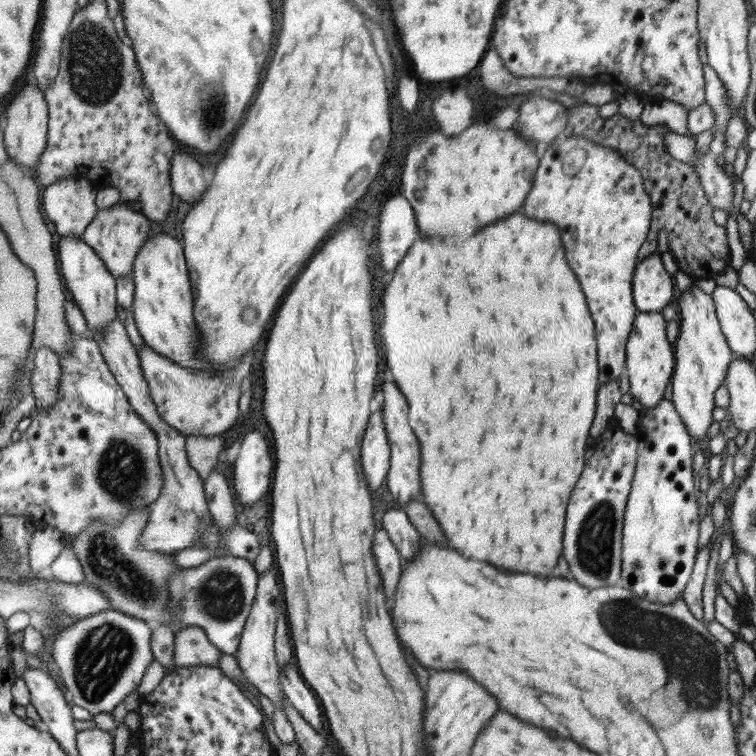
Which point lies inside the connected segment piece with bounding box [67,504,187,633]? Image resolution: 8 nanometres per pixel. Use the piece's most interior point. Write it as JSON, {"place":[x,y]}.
{"place":[134,579]}

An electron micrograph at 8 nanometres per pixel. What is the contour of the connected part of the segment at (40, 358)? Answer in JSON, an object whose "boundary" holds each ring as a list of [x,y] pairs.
{"boundary":[[[39,347],[33,354],[30,392],[35,395],[35,409],[46,409],[58,396],[60,375],[58,356],[47,347]]]}

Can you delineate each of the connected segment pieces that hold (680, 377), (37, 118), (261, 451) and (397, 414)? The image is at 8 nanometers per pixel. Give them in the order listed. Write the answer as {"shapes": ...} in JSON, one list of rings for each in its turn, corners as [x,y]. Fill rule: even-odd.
{"shapes":[[[[692,279],[692,285],[690,288],[685,289],[682,293],[680,293],[679,298],[677,298],[677,323],[679,326],[678,335],[675,339],[675,342],[672,345],[672,349],[674,350],[674,369],[670,378],[671,382],[671,390],[672,390],[672,399],[670,400],[672,402],[672,405],[674,406],[674,409],[678,412],[678,415],[680,416],[680,419],[682,420],[682,423],[684,424],[684,427],[686,428],[686,431],[688,432],[688,436],[693,436],[696,440],[696,443],[698,440],[701,440],[705,438],[705,434],[707,432],[708,426],[713,422],[711,420],[711,411],[715,407],[713,404],[713,393],[715,392],[715,389],[723,384],[723,380],[725,378],[725,371],[727,370],[727,366],[729,366],[729,363],[731,362],[731,359],[733,358],[733,352],[732,350],[727,346],[725,337],[723,336],[723,333],[720,331],[720,326],[716,317],[716,314],[714,313],[714,306],[713,306],[713,300],[711,300],[710,294],[707,294],[705,291],[702,291],[697,285],[693,285],[693,281],[695,279]]],[[[23,82],[23,86],[15,92],[15,96],[7,104],[5,129],[2,133],[7,156],[27,172],[30,170],[36,172],[39,156],[41,156],[46,143],[47,121],[48,110],[41,90],[33,82]]],[[[257,430],[247,432],[240,444],[239,453],[231,464],[233,497],[243,504],[243,507],[259,503],[273,474],[271,446],[269,440],[262,436]]],[[[380,382],[378,388],[383,394],[381,420],[385,429],[388,442],[389,466],[386,472],[385,482],[388,491],[398,504],[398,508],[404,509],[409,500],[419,500],[419,444],[407,424],[407,402],[403,394],[397,390],[391,382]]]]}

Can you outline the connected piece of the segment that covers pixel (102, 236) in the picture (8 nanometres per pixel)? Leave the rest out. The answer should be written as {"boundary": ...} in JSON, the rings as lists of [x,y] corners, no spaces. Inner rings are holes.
{"boundary":[[[117,202],[107,208],[96,209],[95,216],[87,223],[80,237],[103,261],[111,276],[130,276],[135,253],[138,253],[138,248],[147,240],[151,225],[141,211],[133,210],[126,202]]]}

